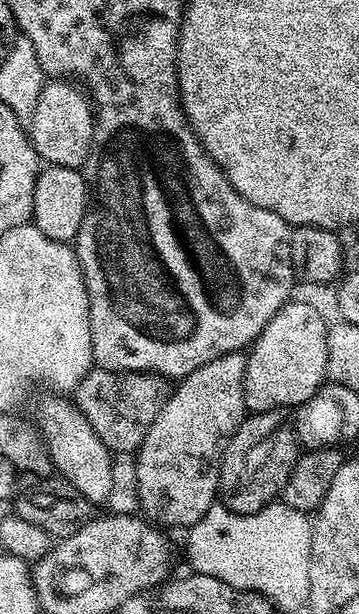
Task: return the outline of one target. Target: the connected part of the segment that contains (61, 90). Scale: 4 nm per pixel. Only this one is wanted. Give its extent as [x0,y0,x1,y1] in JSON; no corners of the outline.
[30,77,95,168]

